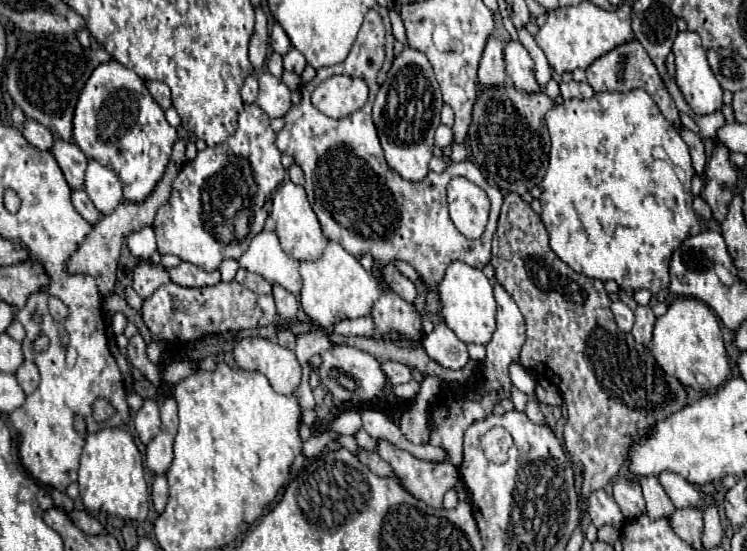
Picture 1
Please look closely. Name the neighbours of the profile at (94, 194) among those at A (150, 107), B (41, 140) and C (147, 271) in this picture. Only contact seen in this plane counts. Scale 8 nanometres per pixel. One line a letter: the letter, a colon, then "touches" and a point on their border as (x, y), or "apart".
A: touches (113, 171)
B: apart
C: apart

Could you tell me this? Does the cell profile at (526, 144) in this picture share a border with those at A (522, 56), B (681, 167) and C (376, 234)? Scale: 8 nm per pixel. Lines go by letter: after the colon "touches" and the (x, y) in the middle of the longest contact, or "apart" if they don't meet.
A: touches (522, 90)
B: touches (550, 144)
C: touches (486, 177)

